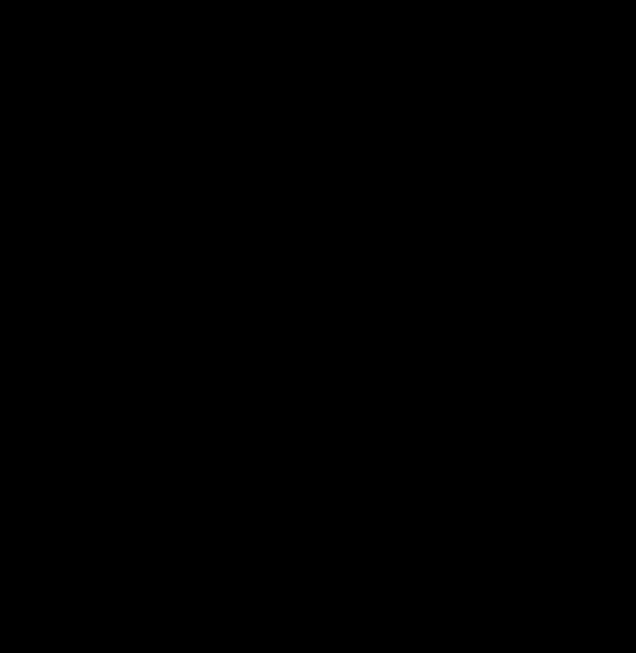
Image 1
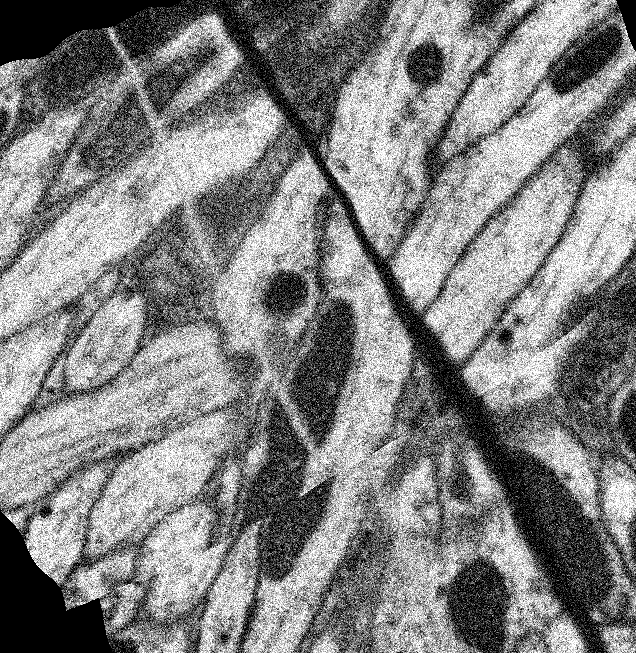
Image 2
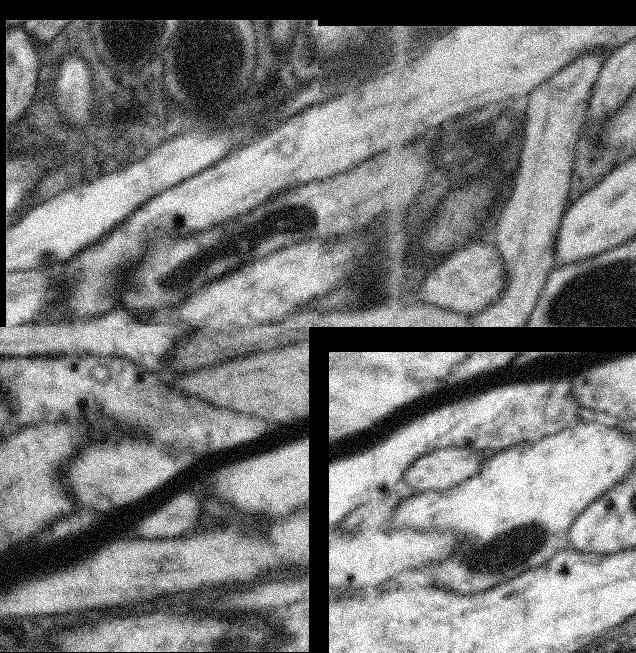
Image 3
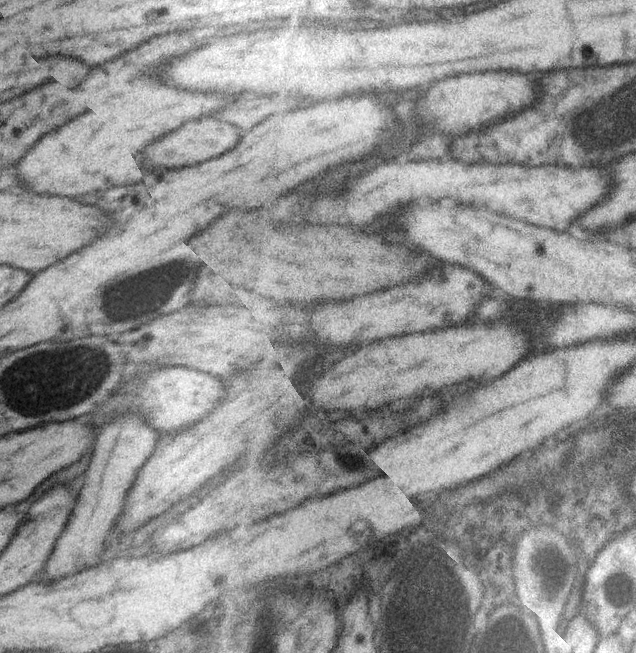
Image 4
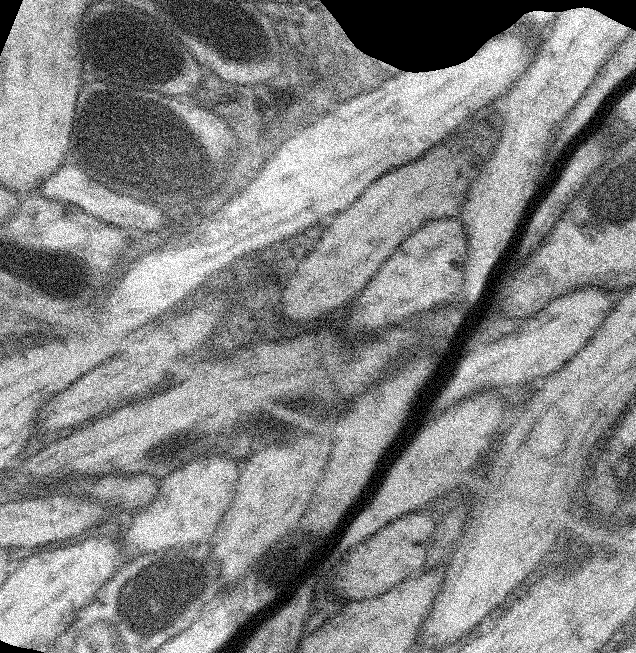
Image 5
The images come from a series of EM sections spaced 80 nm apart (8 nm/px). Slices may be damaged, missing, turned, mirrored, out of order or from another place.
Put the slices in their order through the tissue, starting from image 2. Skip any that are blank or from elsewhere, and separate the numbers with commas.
2, 5, 4, 3

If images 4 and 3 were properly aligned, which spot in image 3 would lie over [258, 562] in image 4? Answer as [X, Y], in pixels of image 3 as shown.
[377, 108]

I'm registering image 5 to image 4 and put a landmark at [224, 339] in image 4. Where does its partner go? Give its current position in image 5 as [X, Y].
[286, 464]

